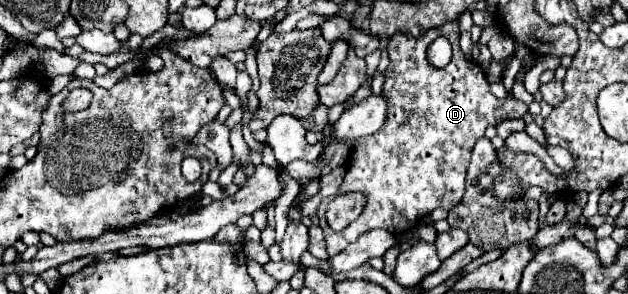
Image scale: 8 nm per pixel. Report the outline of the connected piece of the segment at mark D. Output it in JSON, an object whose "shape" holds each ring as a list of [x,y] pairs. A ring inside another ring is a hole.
{"shape":[[[455,21],[429,29],[421,37],[407,37],[403,33],[397,33],[389,39],[387,45],[389,51],[389,67],[385,71],[385,83],[383,83],[383,97],[387,101],[387,119],[383,127],[369,137],[363,137],[361,141],[355,143],[349,163],[347,163],[347,173],[345,179],[339,187],[339,193],[347,191],[361,191],[367,197],[363,213],[345,229],[333,231],[325,219],[325,207],[333,197],[327,197],[321,201],[317,215],[321,219],[321,229],[325,233],[327,241],[327,253],[329,257],[341,253],[347,245],[357,241],[359,235],[373,231],[373,229],[385,229],[389,233],[405,233],[417,227],[417,223],[427,217],[433,209],[453,209],[457,203],[461,203],[461,197],[465,195],[465,173],[469,167],[469,157],[473,153],[473,145],[477,139],[485,135],[485,129],[489,125],[499,125],[507,117],[523,117],[527,113],[527,105],[519,99],[497,99],[489,91],[489,83],[485,77],[485,71],[479,67],[479,63],[465,59],[463,51],[459,49],[459,25]],[[437,37],[447,37],[453,45],[453,59],[445,67],[435,67],[429,65],[427,61],[427,47],[433,43]]]}

